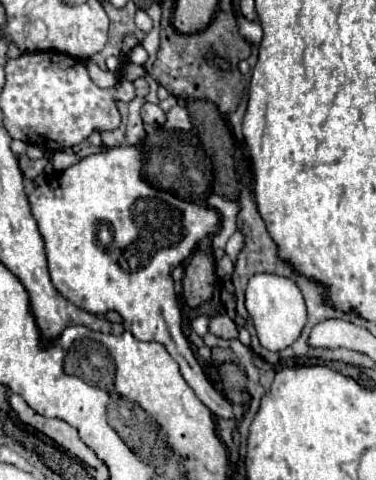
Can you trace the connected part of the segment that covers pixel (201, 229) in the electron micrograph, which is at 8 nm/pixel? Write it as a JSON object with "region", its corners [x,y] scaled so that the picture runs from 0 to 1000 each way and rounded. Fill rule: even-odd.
{"region":[[[372,302],[293,306],[234,323],[213,340],[165,356],[149,373],[106,381],[80,402],[85,452],[101,465],[122,510],[128,560],[144,598],[197,635],[234,652],[314,648],[330,665],[335,690],[372,710],[420,710],[441,719],[447,735],[473,752],[479,777],[516,810],[527,831],[580,869],[617,869],[617,848],[548,790],[521,752],[495,702],[484,698],[484,660],[463,604],[457,563],[521,519],[527,502],[569,490],[585,473],[585,452],[564,431],[537,431],[511,419],[479,419],[463,402],[436,402],[383,377],[372,360]]]}

